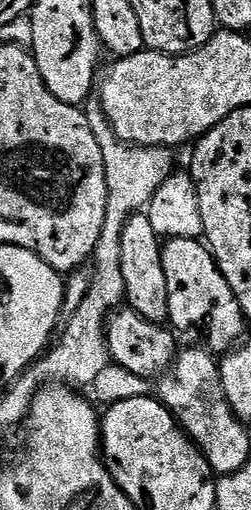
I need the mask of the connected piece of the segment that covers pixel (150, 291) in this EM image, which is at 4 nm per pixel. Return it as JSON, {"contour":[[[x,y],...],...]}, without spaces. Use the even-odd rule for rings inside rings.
{"contour":[[[139,210],[128,218],[124,226],[124,234],[120,234],[120,274],[124,274],[125,303],[140,318],[148,318],[148,322],[165,325],[170,319],[168,314],[168,277],[164,275],[162,261],[163,241],[152,230],[152,222],[148,222],[145,211]]]}

